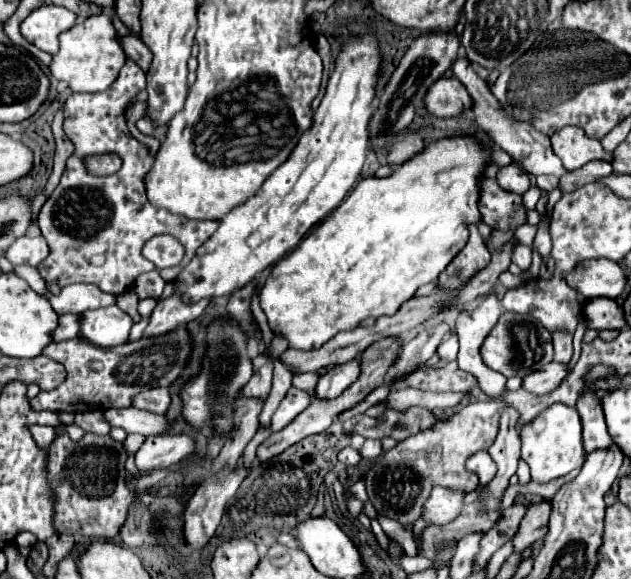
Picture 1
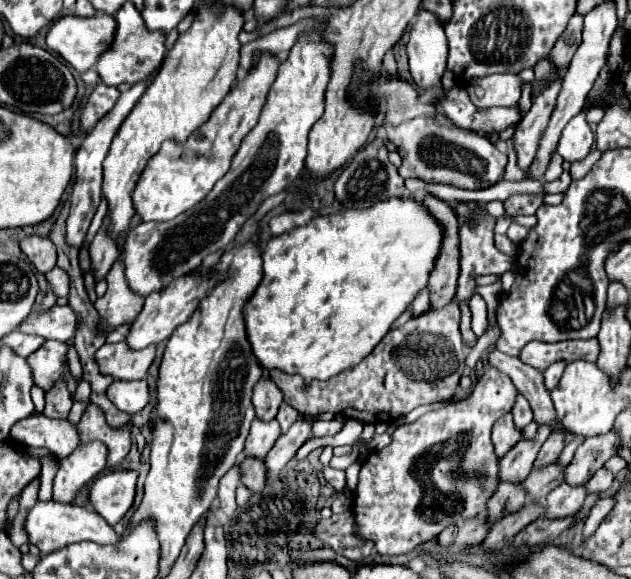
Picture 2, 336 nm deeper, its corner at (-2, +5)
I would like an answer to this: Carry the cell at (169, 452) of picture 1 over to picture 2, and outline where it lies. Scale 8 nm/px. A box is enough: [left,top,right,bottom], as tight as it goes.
[90,468,138,526]

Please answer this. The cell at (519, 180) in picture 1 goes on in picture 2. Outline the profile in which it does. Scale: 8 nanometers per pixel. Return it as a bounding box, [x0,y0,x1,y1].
[512,80,562,170]

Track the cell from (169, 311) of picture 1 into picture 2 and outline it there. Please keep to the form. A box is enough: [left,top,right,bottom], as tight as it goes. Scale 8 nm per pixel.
[96,342,156,380]

